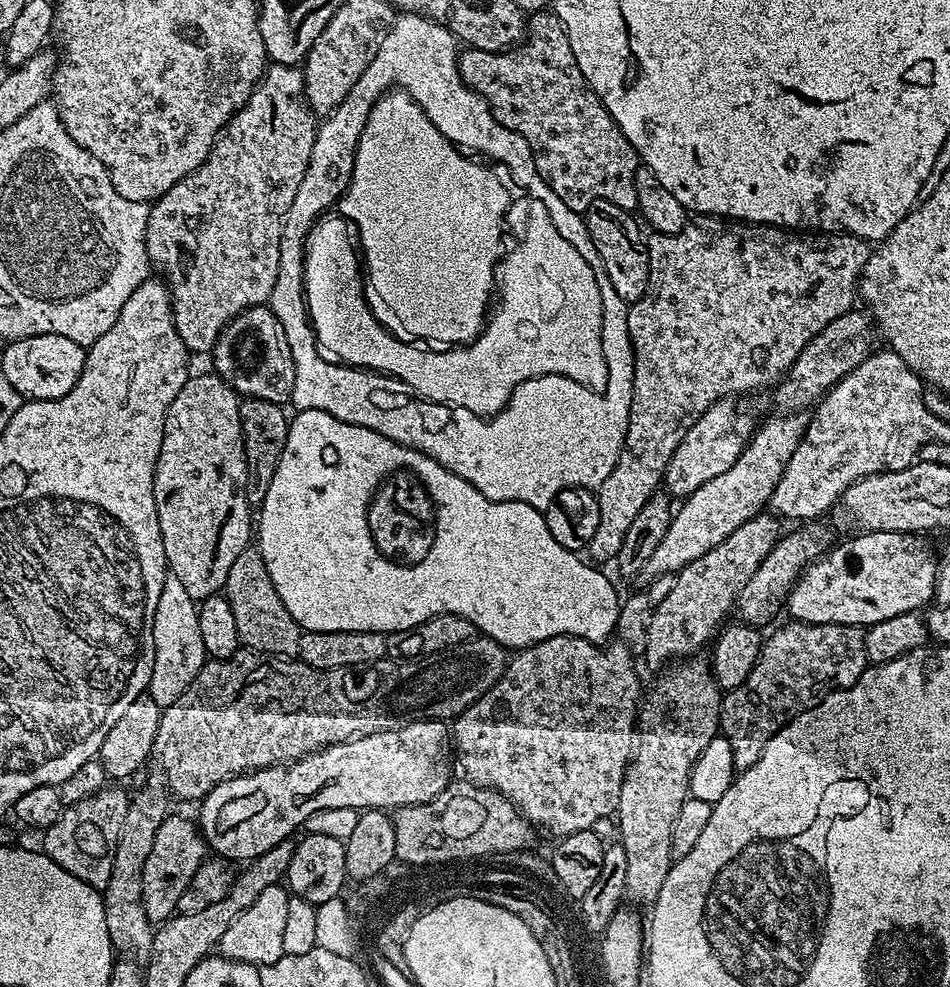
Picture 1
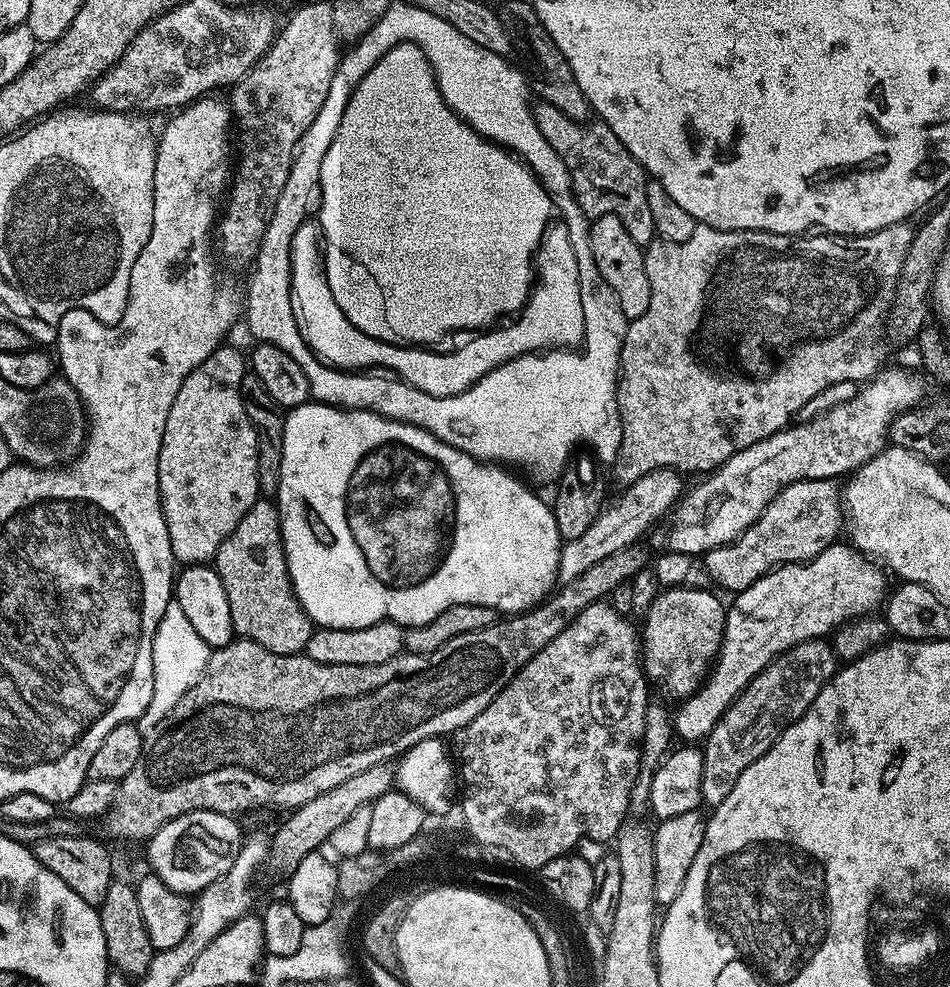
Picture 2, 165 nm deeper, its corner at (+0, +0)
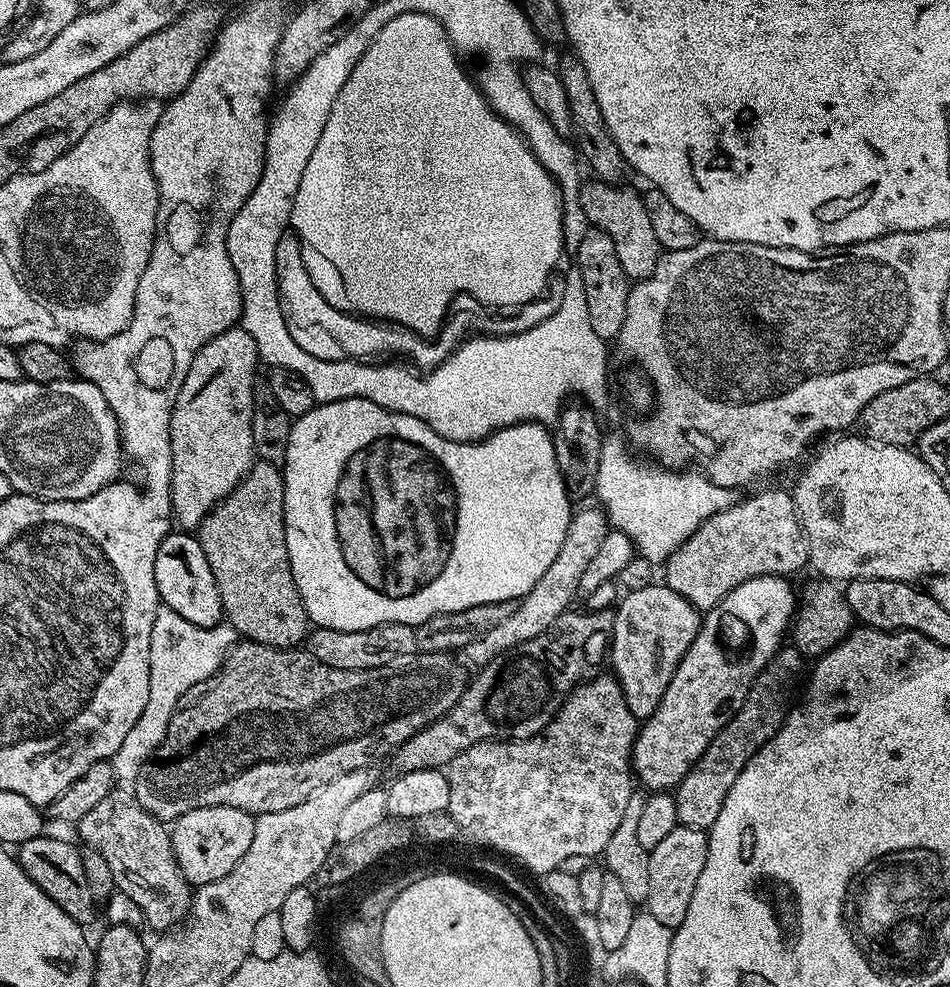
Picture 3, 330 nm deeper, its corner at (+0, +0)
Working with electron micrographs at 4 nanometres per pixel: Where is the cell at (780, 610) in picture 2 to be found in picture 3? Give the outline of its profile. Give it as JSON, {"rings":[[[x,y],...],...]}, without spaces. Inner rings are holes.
{"rings":[[[783,576],[750,578],[703,613],[698,634],[674,670],[674,678],[670,678],[670,686],[666,686],[662,702],[658,702],[654,714],[639,725],[636,734],[636,745],[632,748],[632,770],[635,779],[639,783],[641,780],[648,790],[675,789],[682,777],[692,769],[702,750],[710,746],[714,734],[718,734],[729,718],[736,715],[754,678],[758,678],[760,671],[772,661],[772,655],[780,651],[789,635],[798,607],[798,592],[792,589],[792,582]]]}

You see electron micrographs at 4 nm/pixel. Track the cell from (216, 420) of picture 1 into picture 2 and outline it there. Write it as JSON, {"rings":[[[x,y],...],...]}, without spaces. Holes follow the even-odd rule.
{"rings":[[[221,346],[182,382],[166,430],[162,434],[162,450],[158,454],[158,490],[166,530],[170,534],[172,555],[181,565],[208,564],[215,561],[218,546],[238,526],[240,519],[261,495],[258,482],[258,442],[250,418],[246,418],[240,383],[246,374],[246,356],[236,348]]]}

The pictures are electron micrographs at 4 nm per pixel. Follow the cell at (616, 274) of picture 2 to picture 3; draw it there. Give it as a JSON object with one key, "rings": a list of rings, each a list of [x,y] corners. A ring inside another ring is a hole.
{"rings":[[[589,227],[574,246],[576,252],[576,268],[580,271],[579,287],[586,290],[586,304],[590,310],[590,322],[594,330],[605,342],[612,342],[619,337],[622,322],[626,322],[626,302],[630,281],[622,270],[622,262],[618,260],[618,250],[614,250],[614,242],[610,242],[610,234],[600,228]]]}

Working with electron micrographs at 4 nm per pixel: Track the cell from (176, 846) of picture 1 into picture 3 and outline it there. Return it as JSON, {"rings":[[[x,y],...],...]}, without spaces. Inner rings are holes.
{"rings":[[[206,806],[182,814],[170,828],[172,849],[189,885],[209,884],[234,870],[238,858],[250,850],[256,821],[253,813],[230,806]]]}

